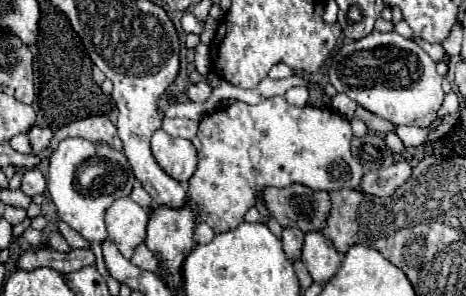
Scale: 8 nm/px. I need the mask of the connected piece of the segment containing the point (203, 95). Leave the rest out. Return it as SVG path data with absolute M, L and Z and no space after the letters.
M198 82L188 88L188 98L192 102L206 102L210 98L210 94L212 94L212 88L206 82Z

